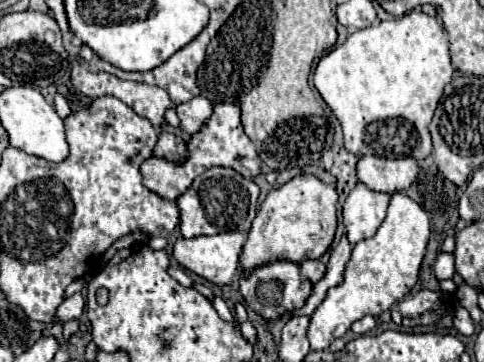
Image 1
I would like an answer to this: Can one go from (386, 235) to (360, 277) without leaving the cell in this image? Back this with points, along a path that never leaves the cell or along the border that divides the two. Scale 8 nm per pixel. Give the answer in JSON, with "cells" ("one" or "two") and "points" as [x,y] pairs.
{"cells":"one","points":[[378,264],[384,274],[375,284]]}

